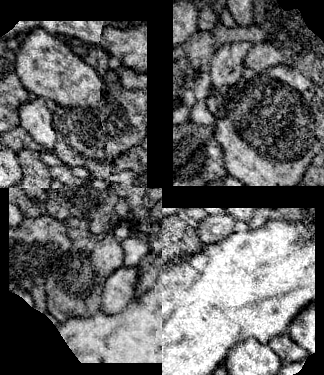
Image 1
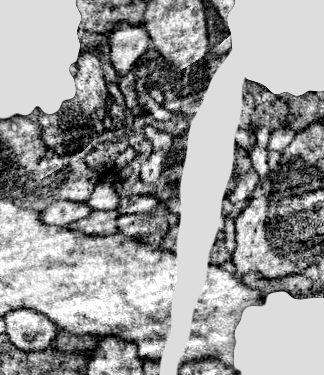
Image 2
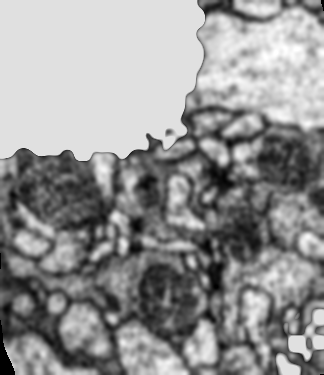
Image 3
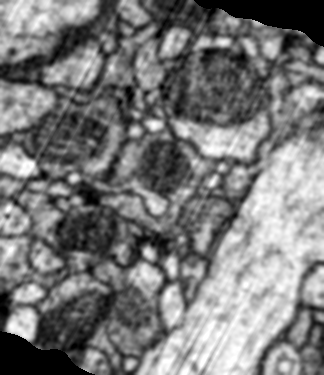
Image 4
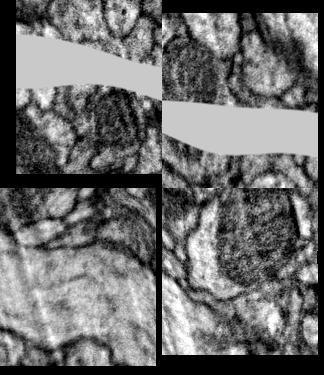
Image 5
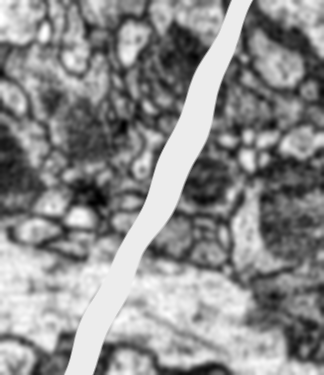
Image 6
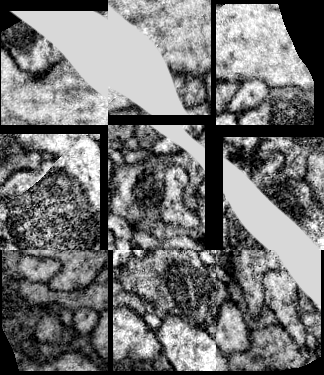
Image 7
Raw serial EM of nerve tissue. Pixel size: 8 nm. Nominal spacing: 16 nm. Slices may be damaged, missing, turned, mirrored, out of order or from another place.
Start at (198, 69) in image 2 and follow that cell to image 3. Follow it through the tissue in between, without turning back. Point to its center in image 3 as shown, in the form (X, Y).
(147, 284)

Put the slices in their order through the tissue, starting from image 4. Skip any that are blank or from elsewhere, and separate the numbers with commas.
4, 5, 1, 6, 2, 7, 3

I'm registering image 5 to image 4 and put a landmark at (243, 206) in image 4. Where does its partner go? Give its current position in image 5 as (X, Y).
(150, 273)

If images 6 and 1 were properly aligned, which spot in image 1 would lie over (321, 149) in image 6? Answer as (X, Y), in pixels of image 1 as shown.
(244, 58)

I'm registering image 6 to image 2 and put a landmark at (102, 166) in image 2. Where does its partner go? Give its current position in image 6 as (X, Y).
(79, 183)

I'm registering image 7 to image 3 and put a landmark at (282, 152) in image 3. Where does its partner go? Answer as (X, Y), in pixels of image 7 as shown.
(290, 110)

